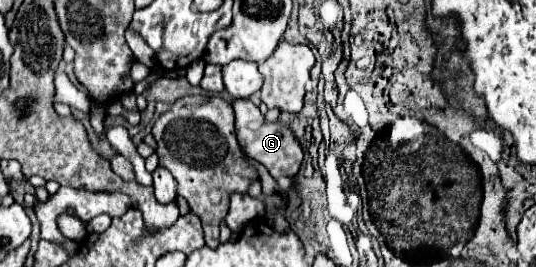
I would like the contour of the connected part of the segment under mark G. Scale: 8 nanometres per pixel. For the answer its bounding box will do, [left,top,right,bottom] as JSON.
[233,99,303,179]

